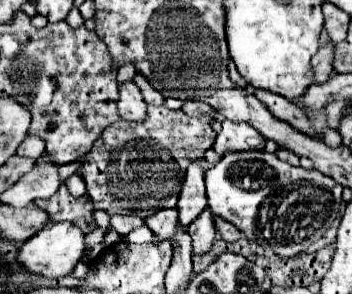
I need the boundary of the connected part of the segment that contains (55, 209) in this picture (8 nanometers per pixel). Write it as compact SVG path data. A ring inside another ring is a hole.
M62 185L54 197L38 199L36 207L46 211L52 223L60 223L60 221L74 223L82 229L84 235L98 227L94 221L92 201L88 197L72 197L66 185Z

